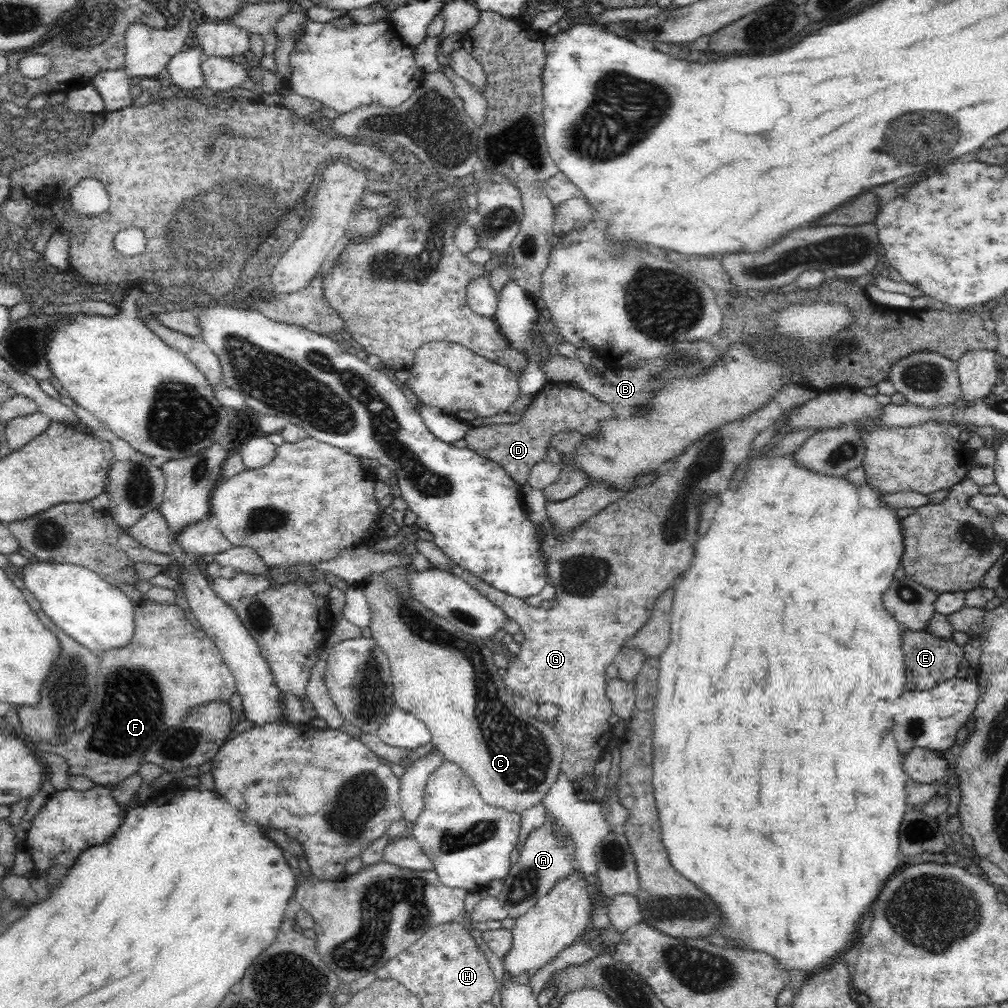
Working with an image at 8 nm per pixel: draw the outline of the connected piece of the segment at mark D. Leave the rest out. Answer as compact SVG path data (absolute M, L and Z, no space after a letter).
M547 380L518 421L510 424L472 426L463 439L470 451L497 462L509 473L510 479L522 487L527 483L531 468L539 461L549 459L548 448L555 434L574 430L584 436L596 434L599 432L599 421L606 421L616 415L618 413L614 408L575 385Z

